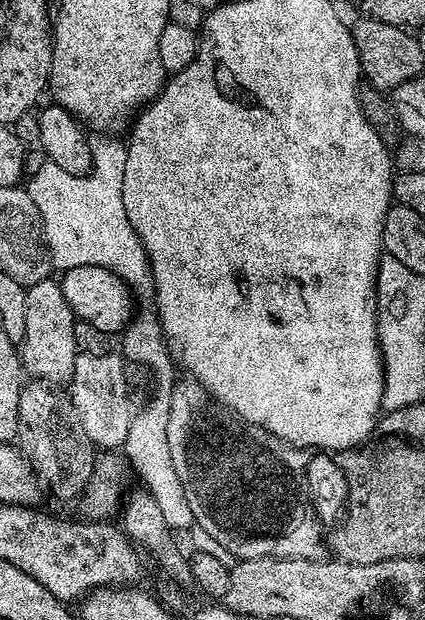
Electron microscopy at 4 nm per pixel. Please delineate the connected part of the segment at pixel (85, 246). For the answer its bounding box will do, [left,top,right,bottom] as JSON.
[28,137,194,531]

